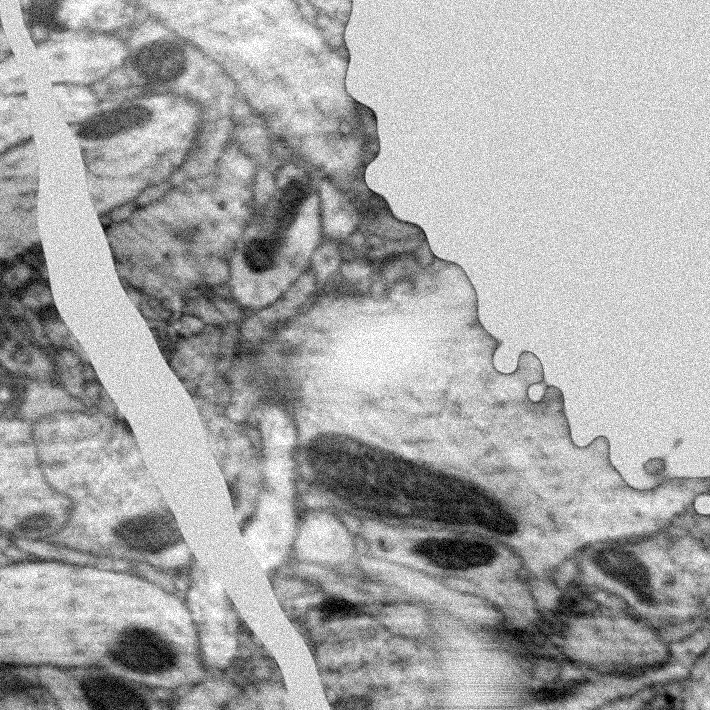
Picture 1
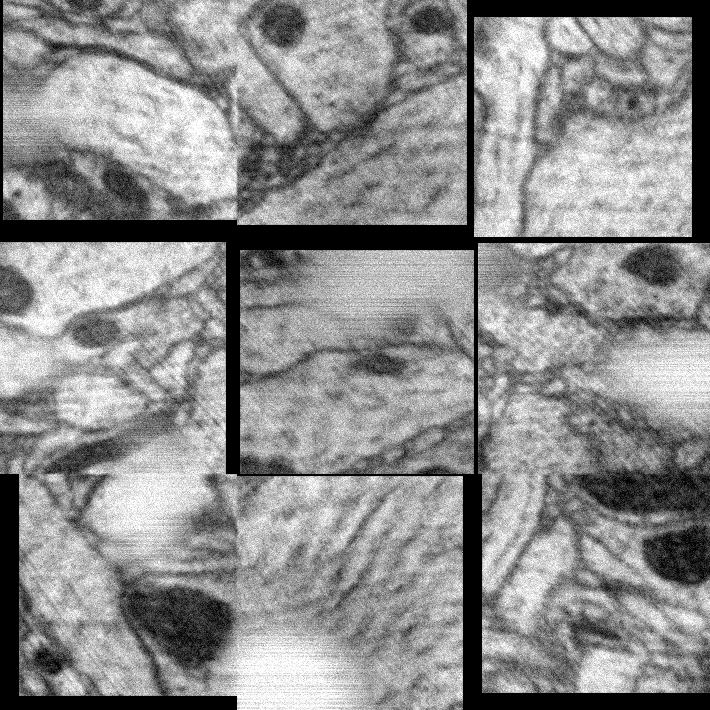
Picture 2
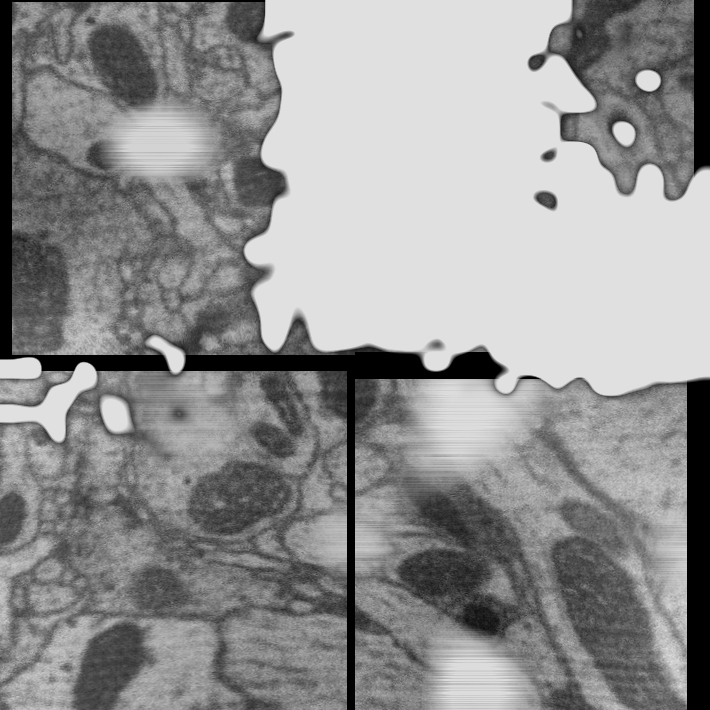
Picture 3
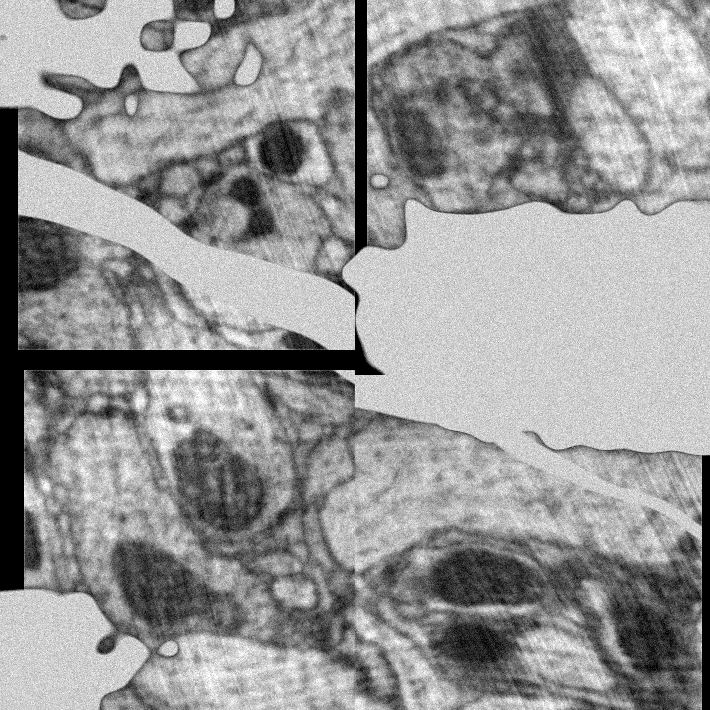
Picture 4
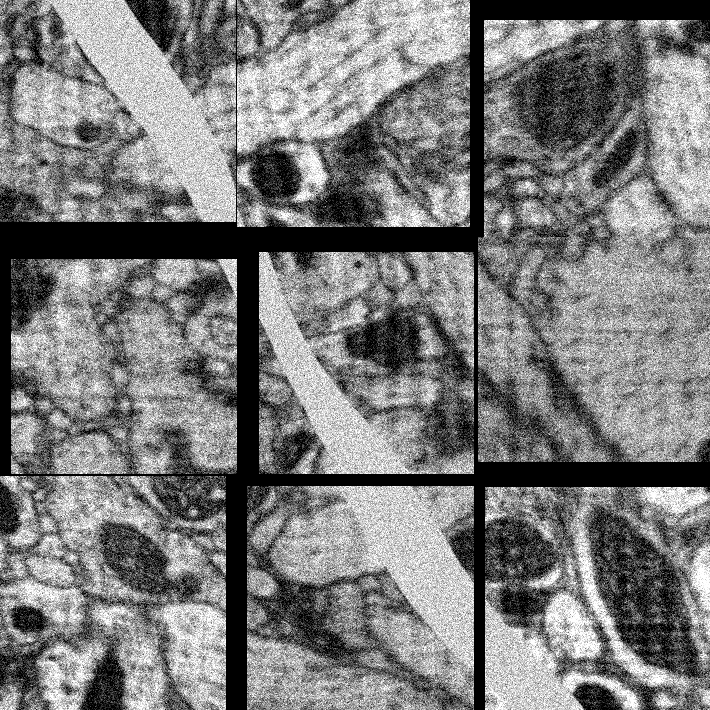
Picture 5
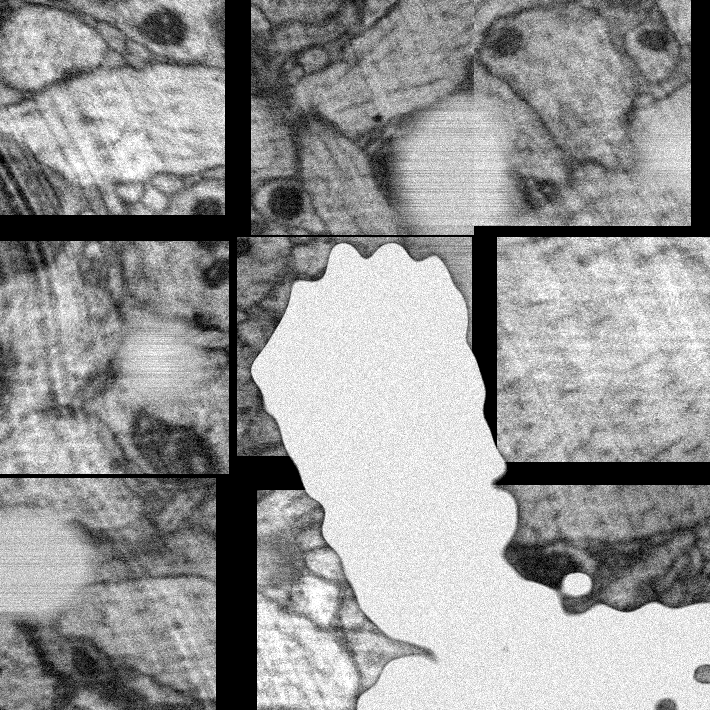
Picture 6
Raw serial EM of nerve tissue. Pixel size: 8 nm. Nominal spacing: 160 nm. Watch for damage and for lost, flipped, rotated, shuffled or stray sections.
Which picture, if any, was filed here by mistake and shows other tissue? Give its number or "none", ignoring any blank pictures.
none

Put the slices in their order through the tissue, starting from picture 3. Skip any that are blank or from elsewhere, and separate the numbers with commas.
3, 5, 4, 6, 2, 1

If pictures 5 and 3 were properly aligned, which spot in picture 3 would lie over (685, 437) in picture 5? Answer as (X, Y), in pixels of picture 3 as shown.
(670, 492)

